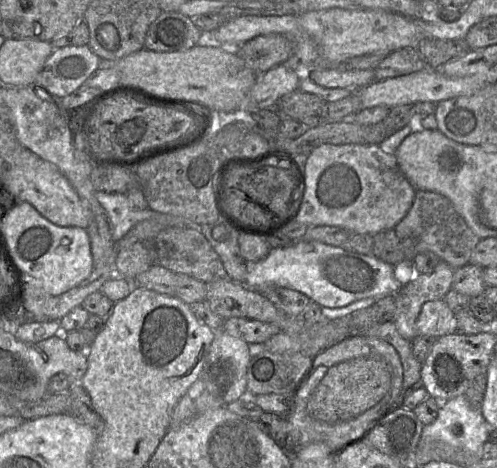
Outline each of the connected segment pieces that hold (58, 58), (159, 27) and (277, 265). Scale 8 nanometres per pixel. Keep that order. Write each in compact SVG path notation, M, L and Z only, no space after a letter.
M88 45L57 48L45 61L35 85L63 98L82 86L99 66L100 58Z
M161 11L147 30L144 49L155 52L188 50L199 44L203 33L191 18L179 12Z
M300 241L292 246L271 248L268 255L259 261L247 261L244 285L260 293L273 287L286 287L305 294L321 307L338 308L355 301L372 298L381 299L398 292L403 284L395 276L394 266L374 256L347 251L341 247L318 241Z

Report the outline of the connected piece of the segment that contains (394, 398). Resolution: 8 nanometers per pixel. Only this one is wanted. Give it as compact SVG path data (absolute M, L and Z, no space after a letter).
M356 335L356 336L348 337L322 350L317 355L315 355L312 358L313 360L312 368L316 369L317 367L320 367L320 366L325 366L329 368L339 363L350 361L357 358L370 358L370 359L380 360L388 366L391 372L391 383L390 383L389 390L385 394L387 396L385 400L383 401L383 409L387 405L392 406L391 410L402 407L404 404L405 397L411 392L412 387L409 387L407 390L403 389L403 393L402 393L404 368L403 368L400 355L393 345L377 337L372 337L369 335Z

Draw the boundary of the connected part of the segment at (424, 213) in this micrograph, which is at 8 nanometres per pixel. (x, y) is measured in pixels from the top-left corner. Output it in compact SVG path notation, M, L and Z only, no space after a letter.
M416 190L413 204L406 216L396 225L395 232L400 240L404 254L405 267L413 268L410 263L417 254L432 252L440 260L449 264L452 268L457 269L469 263L470 256L479 242L480 238L471 230L463 217L456 211L452 203L446 197L430 191Z

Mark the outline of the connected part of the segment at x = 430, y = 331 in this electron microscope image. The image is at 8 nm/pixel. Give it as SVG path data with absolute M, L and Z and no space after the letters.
M443 300L424 303L417 320L418 335L440 338L454 332L455 313Z

